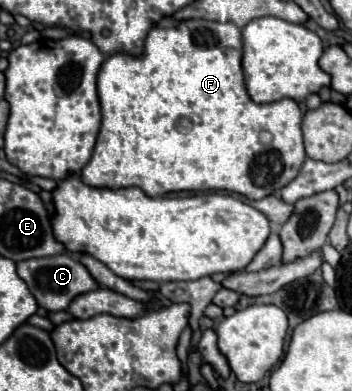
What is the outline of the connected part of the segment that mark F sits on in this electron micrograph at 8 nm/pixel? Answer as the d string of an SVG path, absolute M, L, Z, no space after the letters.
M182 20L178 26L172 26L172 28L152 28L146 36L142 54L134 56L128 52L116 52L104 60L100 74L98 74L98 96L100 96L100 106L102 106L102 126L100 126L100 134L98 134L92 158L80 172L82 182L88 186L104 186L104 188L138 186L152 198L164 196L168 192L182 192L182 190L190 190L190 192L228 190L228 192L244 194L250 200L260 200L264 196L280 192L286 184L290 184L298 176L306 160L306 152L302 144L302 130L300 130L302 112L298 104L290 98L284 98L272 104L256 104L250 100L246 86L244 86L244 76L242 76L242 30L234 26L234 22L222 24L222 22L212 22L212 20Z

